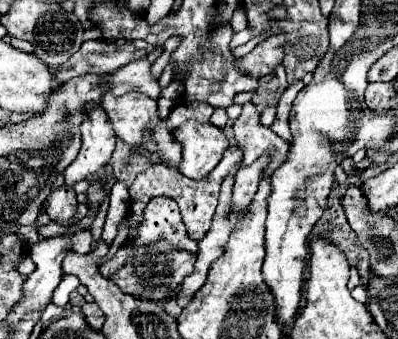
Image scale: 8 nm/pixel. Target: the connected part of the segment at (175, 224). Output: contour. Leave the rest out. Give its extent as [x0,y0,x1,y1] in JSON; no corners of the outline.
[136,198,196,254]

